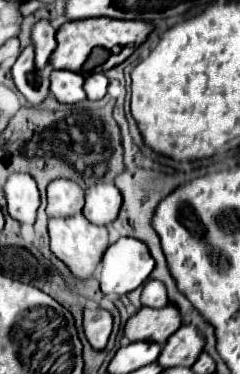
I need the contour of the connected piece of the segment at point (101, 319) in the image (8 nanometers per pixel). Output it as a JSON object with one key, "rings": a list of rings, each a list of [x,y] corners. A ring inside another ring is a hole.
{"rings":[[[85,308],[83,310],[83,330],[85,330],[85,338],[89,340],[89,344],[95,350],[103,350],[109,334],[113,328],[113,318],[107,310],[103,308]]]}

